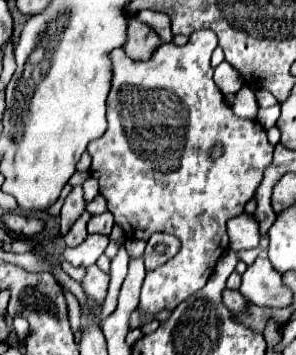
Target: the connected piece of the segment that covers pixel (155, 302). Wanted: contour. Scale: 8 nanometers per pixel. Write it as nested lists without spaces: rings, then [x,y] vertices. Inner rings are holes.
[[[196,30],[190,34],[186,46],[176,46],[172,42],[162,44],[150,62],[132,60],[122,48],[112,52],[114,78],[106,110],[108,128],[86,148],[92,156],[90,176],[100,182],[100,196],[104,196],[108,212],[114,214],[114,220],[124,230],[126,238],[148,240],[154,232],[166,232],[182,242],[177,255],[146,274],[140,293],[140,310],[144,320],[152,320],[152,316],[164,308],[174,310],[206,284],[218,258],[228,250],[226,222],[244,210],[262,180],[264,168],[272,162],[274,146],[268,142],[260,122],[234,116],[232,108],[224,100],[224,94],[214,84],[214,70],[210,66],[214,48],[216,34],[210,30]],[[218,142],[224,144],[224,154],[212,160],[210,148]]]

